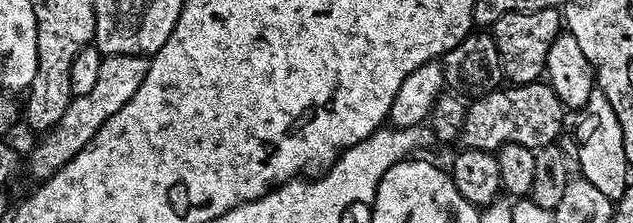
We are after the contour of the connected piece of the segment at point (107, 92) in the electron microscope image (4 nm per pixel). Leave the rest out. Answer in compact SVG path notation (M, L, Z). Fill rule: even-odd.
M145 55L102 56L95 87L91 87L87 95L74 97L67 111L63 111L63 119L59 119L59 123L55 123L55 127L42 136L45 138L30 151L29 157L27 153L27 173L29 169L34 182L40 183L54 177L68 161L79 155L79 151L83 151L83 147L87 147L87 143L91 143L95 131L99 131L99 127L103 127L103 123L107 123L107 119L111 119L111 115L115 115L115 111L119 111L119 107L123 107L135 91L139 91L139 83L143 83L149 70L149 62L150 58Z

